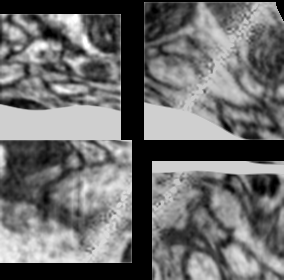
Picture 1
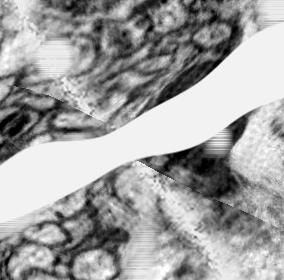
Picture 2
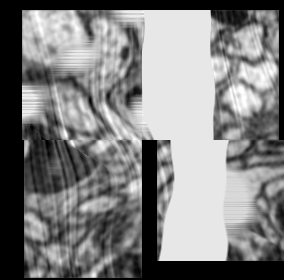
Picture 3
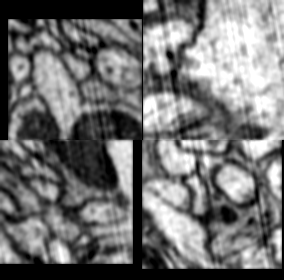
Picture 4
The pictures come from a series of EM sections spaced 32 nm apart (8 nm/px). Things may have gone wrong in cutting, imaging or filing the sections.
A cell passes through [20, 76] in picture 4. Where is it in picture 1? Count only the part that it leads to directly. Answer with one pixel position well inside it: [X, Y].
[249, 84]

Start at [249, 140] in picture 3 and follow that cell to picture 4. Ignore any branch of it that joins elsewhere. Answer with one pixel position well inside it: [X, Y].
[79, 36]

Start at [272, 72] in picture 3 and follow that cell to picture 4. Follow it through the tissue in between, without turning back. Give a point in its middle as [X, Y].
[177, 162]

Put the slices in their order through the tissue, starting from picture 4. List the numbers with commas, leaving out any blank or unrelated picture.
4, 2, 1, 3

